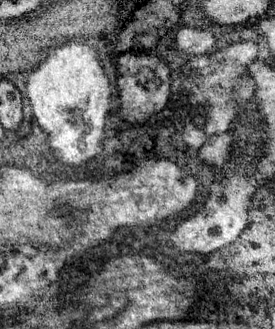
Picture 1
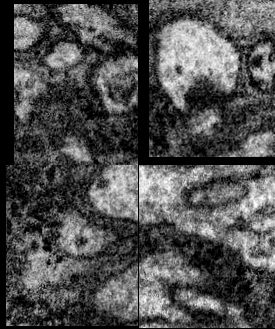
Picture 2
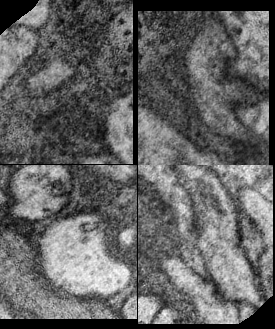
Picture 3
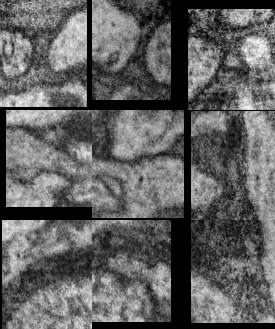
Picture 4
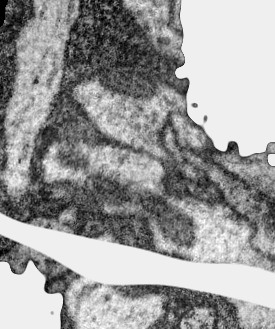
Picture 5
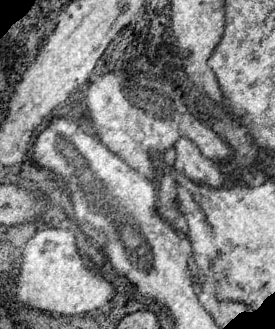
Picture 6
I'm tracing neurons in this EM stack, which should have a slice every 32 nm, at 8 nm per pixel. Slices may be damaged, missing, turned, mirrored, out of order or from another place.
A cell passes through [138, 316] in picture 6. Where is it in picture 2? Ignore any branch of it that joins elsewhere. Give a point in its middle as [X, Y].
[265, 58]

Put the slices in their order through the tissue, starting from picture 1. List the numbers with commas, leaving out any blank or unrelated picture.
1, 2, 3, 4, 5, 6

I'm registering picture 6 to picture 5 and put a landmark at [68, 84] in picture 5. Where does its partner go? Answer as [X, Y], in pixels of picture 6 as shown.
[93, 78]

